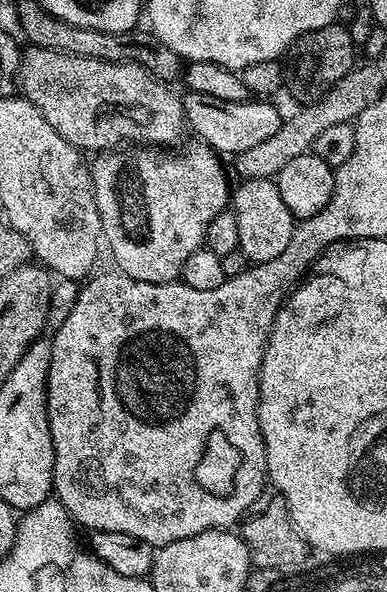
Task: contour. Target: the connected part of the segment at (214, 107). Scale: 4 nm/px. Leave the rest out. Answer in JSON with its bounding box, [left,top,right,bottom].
[182,91,281,154]

